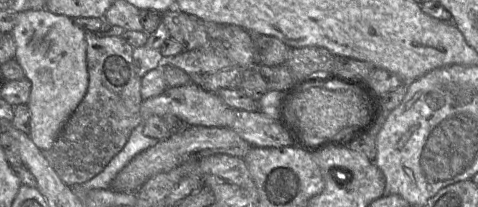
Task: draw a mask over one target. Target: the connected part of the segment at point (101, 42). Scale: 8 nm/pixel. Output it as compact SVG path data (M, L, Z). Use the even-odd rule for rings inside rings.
M85 32L86 63L88 88L82 101L65 123L55 143L48 150L41 150L42 155L67 186L83 184L98 175L127 143L132 131L143 122L141 115L141 77L133 66L134 48L121 36L102 37L92 32Z

